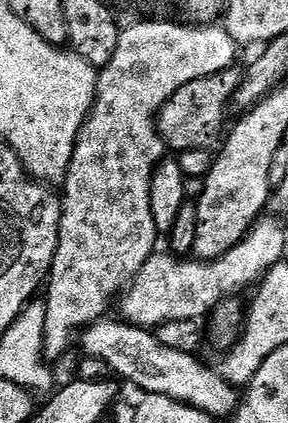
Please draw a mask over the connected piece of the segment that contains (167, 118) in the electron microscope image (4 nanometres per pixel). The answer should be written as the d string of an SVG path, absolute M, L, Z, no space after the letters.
M234 67L224 69L222 73L207 75L203 79L191 79L187 87L179 87L179 91L167 99L155 118L155 133L165 140L164 148L173 149L174 154L192 149L212 150L226 132L225 116L231 113L233 96L235 91L239 91L241 75L242 70Z

